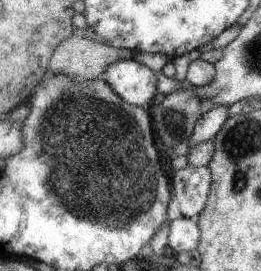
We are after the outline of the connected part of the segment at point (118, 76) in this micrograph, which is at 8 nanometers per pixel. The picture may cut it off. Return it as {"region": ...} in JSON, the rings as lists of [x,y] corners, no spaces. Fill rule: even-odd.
{"region":[[[136,59],[112,63],[101,76],[127,103],[151,109],[157,89],[158,74]]]}

